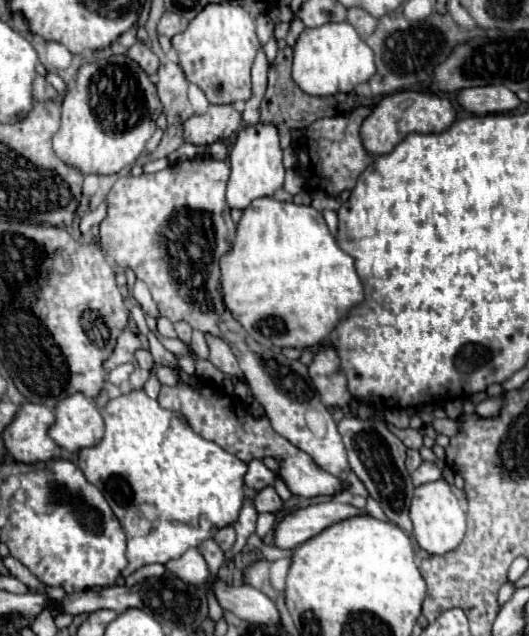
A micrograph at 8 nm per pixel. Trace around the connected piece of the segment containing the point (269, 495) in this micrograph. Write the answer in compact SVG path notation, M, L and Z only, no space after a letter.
M265 487L255 497L257 513L279 513L283 509L283 499L277 495L273 487Z

